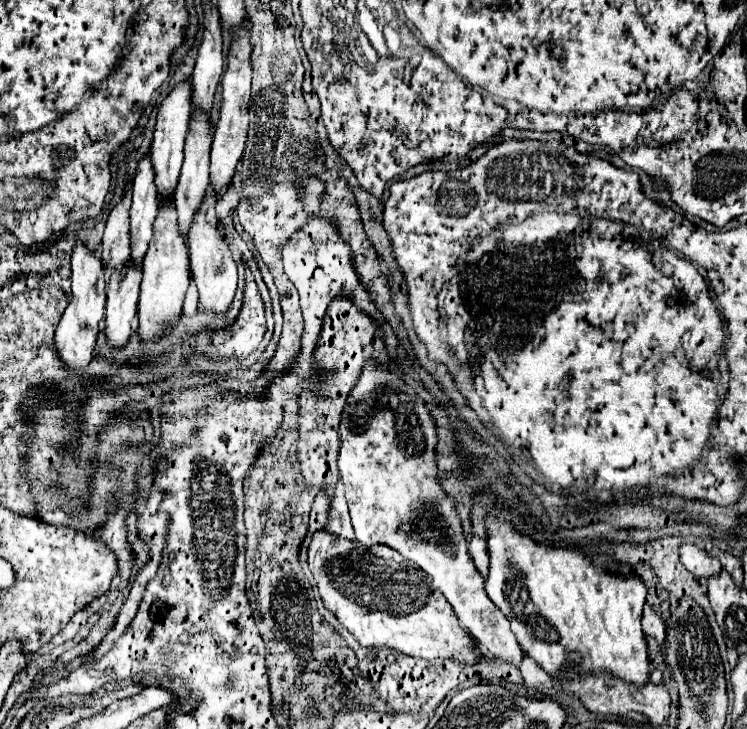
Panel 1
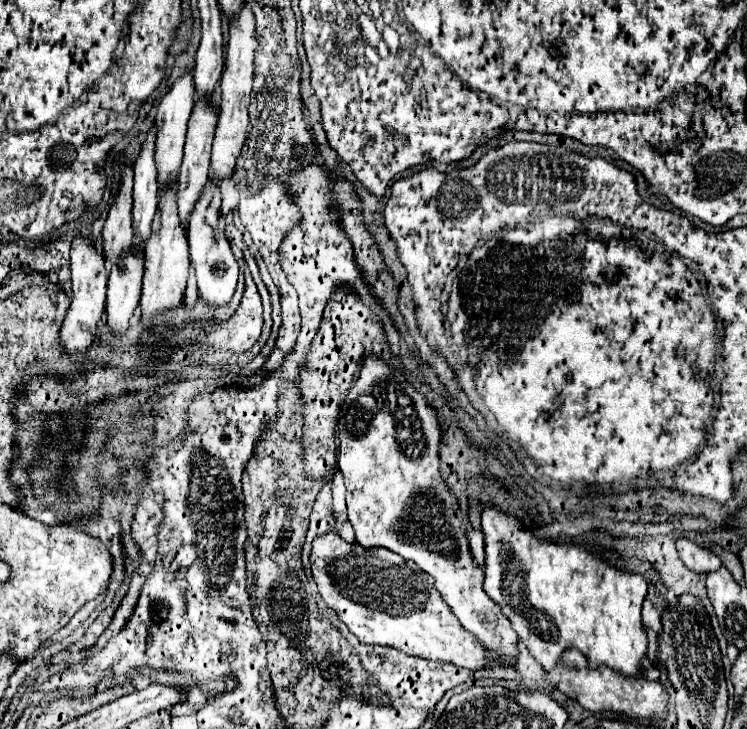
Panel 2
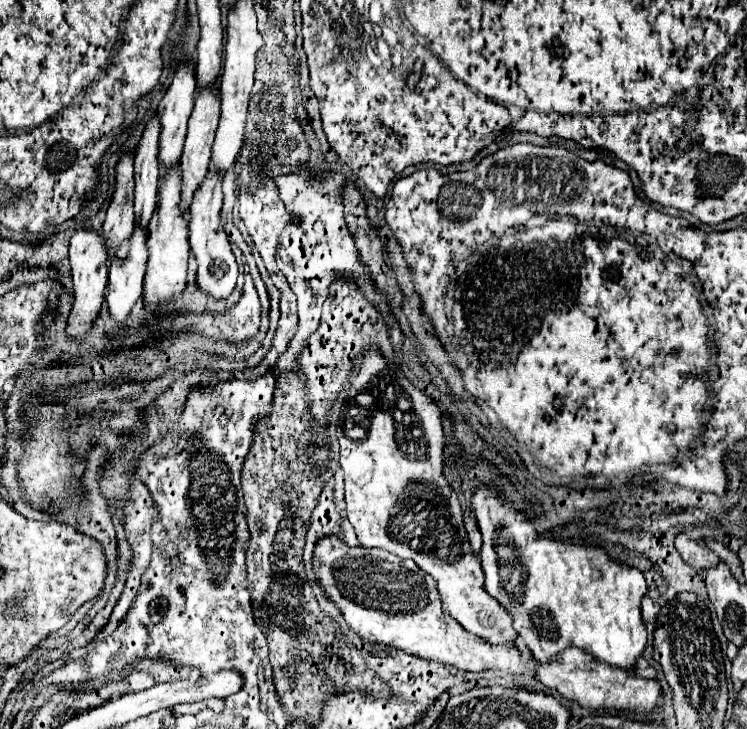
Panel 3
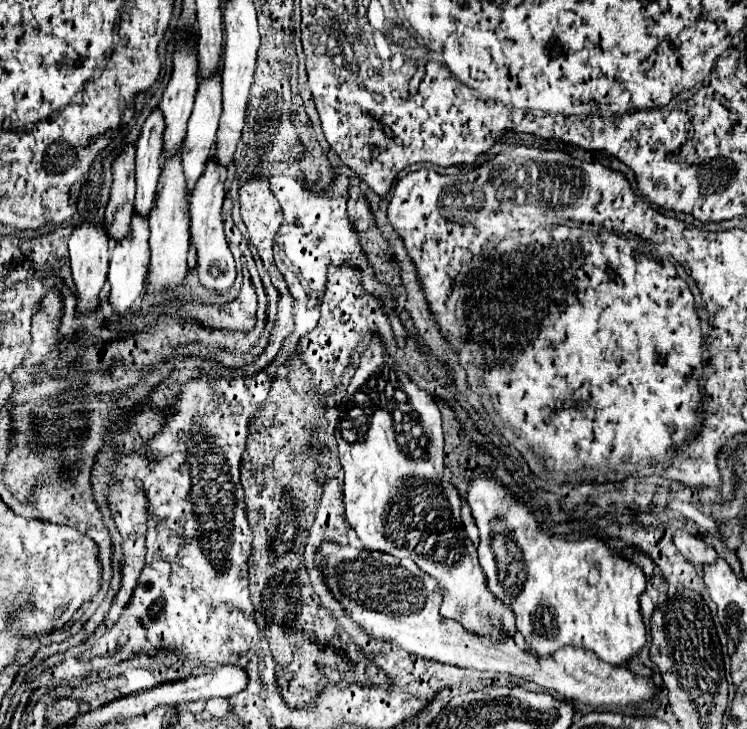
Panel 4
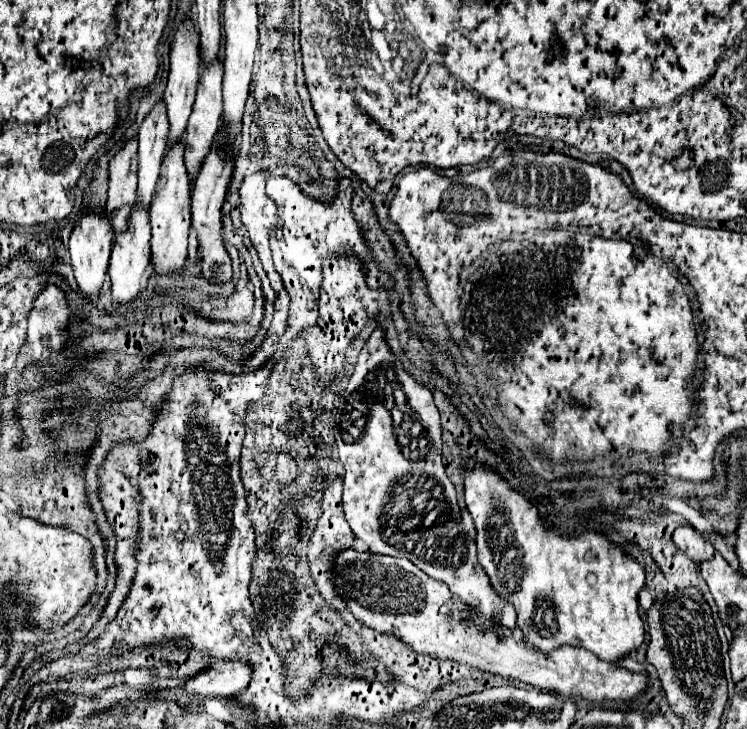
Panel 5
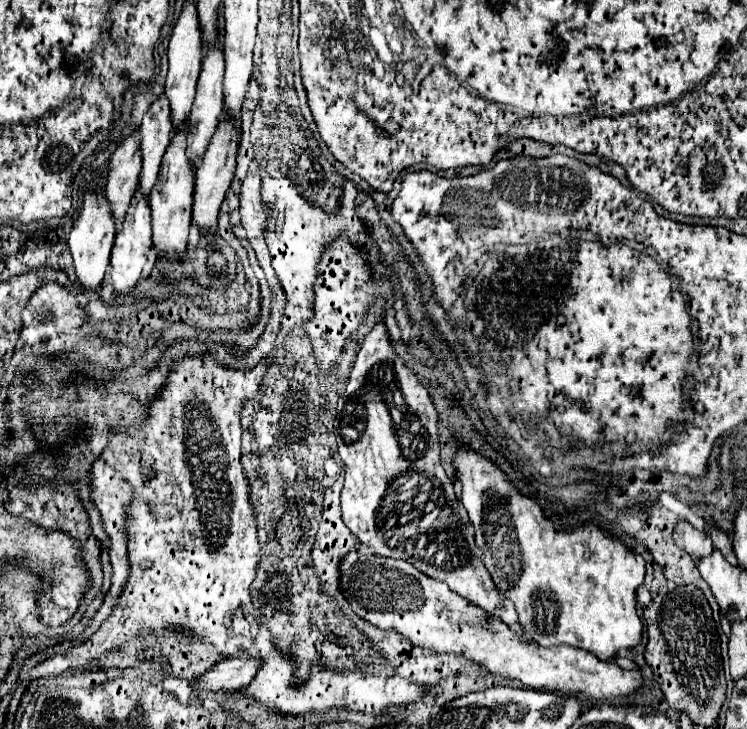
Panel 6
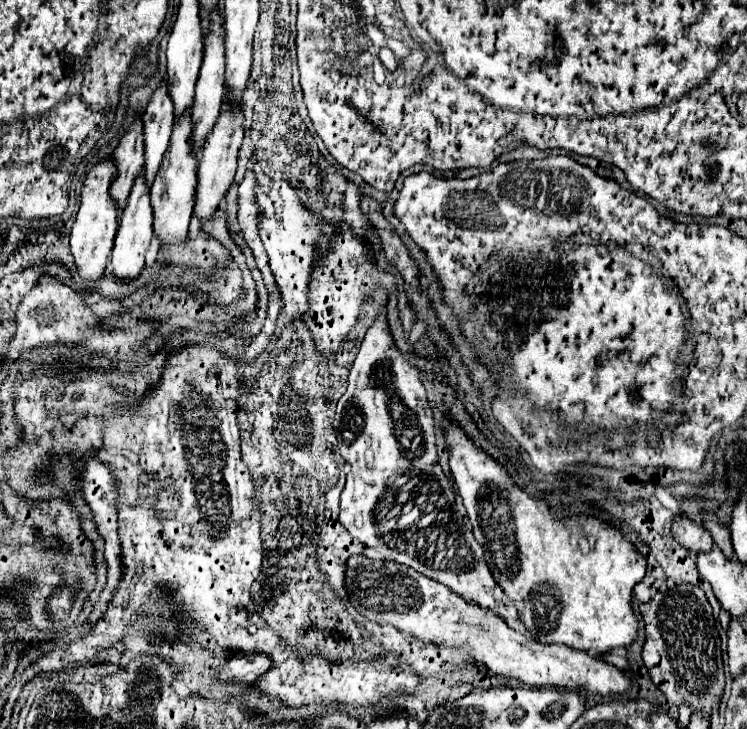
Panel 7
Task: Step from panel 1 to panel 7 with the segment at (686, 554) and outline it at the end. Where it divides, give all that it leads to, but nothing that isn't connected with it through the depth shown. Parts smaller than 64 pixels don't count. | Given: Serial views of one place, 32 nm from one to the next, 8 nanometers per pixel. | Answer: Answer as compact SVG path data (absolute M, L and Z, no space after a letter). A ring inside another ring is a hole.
M676 518L672 524L672 534L676 542L680 542L684 548L688 548L694 554L712 550L710 532L700 526L694 526L688 518Z

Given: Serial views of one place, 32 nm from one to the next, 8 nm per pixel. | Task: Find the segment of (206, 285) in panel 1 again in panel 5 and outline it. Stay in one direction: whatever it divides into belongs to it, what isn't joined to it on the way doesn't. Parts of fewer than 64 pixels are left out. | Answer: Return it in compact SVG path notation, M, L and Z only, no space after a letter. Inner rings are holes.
M216 136L214 146L210 150L210 154L204 160L204 166L194 182L192 188L192 228L196 230L198 236L198 252L200 252L200 266L202 266L202 278L208 284L228 284L232 282L232 258L224 246L224 238L222 238L222 202L226 196L226 188L228 182L232 178L232 160L220 160L220 146L222 140L220 136Z

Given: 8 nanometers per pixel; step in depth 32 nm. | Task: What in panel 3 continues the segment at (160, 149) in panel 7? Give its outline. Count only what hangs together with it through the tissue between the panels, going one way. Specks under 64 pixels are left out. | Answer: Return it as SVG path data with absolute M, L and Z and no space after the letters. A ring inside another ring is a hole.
M154 116L144 130L144 136L138 146L138 154L134 158L134 216L136 224L148 232L148 224L152 220L152 212L156 210L156 194L158 194L158 134L160 134L160 124L158 118Z

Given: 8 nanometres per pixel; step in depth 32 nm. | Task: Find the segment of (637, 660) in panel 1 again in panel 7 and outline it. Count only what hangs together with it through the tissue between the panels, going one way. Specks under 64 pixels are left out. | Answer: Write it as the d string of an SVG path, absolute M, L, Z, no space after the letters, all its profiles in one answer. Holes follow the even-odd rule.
M444 422L450 448L450 470L454 482L460 488L464 508L470 524L474 526L474 538L484 548L484 560L500 588L518 608L520 620L528 634L540 644L566 644L586 650L598 658L604 658L614 648L626 648L636 642L638 618L632 610L632 592L646 574L646 560L636 548L622 538L622 534L594 518L556 520L546 502L524 494L506 474L506 470L476 448L462 430Z

